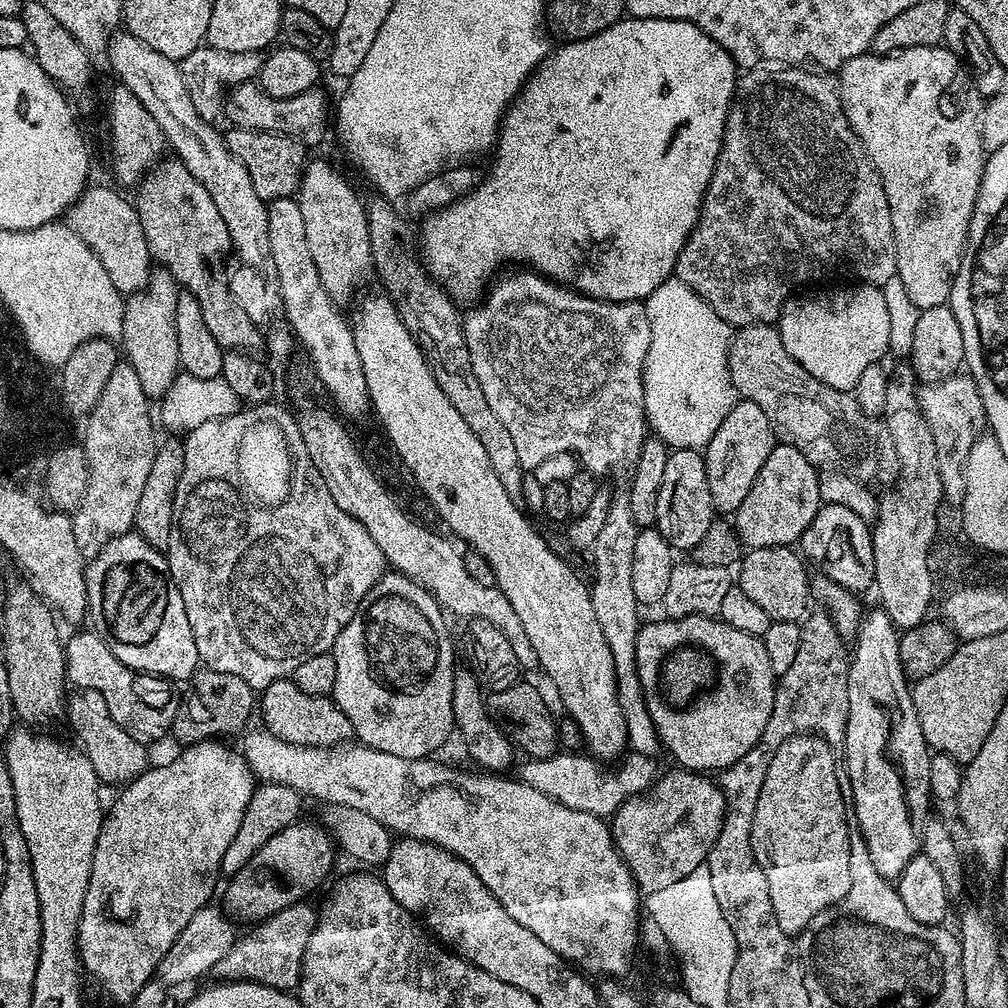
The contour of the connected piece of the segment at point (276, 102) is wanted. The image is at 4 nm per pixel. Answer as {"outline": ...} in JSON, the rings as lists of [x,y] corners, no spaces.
{"outline":[[[259,83],[238,84],[227,93],[222,105],[223,115],[228,115],[228,124],[233,128],[245,128],[255,132],[273,132],[279,136],[291,136],[305,145],[320,144],[330,128],[328,100],[320,90],[303,92],[294,98],[270,98],[260,89]]]}

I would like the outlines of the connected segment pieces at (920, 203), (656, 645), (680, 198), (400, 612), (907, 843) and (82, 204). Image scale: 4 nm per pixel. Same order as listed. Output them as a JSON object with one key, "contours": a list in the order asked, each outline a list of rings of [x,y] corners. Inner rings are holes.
{"contours":[[[[914,46],[907,48],[899,54],[889,54],[877,56],[875,54],[865,54],[850,58],[838,70],[838,91],[842,110],[854,130],[854,134],[862,142],[864,153],[868,155],[870,163],[876,167],[876,172],[880,175],[882,186],[886,190],[886,198],[890,202],[890,222],[892,223],[892,233],[894,234],[894,246],[896,247],[896,275],[900,276],[902,285],[906,286],[906,291],[910,294],[910,299],[914,306],[919,309],[929,308],[930,306],[942,306],[951,301],[953,290],[952,283],[960,269],[960,263],[964,257],[964,248],[968,245],[968,231],[970,222],[974,214],[974,206],[978,198],[978,190],[982,182],[984,173],[984,161],[986,159],[986,149],[982,142],[980,133],[980,113],[983,112],[986,103],[985,97],[981,96],[976,89],[975,83],[970,79],[970,73],[961,57],[954,55],[951,49],[945,46]],[[952,88],[952,104],[956,109],[952,116],[944,113],[944,95]]],[[[711,616],[659,619],[641,627],[636,639],[636,665],[646,710],[658,730],[663,751],[668,751],[680,763],[677,765],[689,772],[712,774],[726,769],[760,743],[762,730],[766,730],[774,710],[778,678],[770,670],[764,641]]],[[[635,18],[619,20],[614,26],[602,30],[602,34],[594,34],[585,40],[564,42],[559,46],[561,48],[558,49],[557,52],[555,49],[555,51],[547,56],[543,62],[541,62],[540,67],[524,81],[516,99],[505,108],[504,118],[500,121],[500,131],[494,145],[494,157],[496,156],[496,161],[493,162],[492,169],[486,172],[480,184],[472,189],[471,192],[466,193],[452,204],[446,205],[445,208],[432,212],[431,215],[425,219],[428,221],[425,222],[424,229],[418,232],[418,248],[422,253],[424,267],[428,269],[428,273],[432,275],[432,279],[435,280],[437,284],[441,285],[444,291],[457,302],[472,299],[472,301],[475,301],[477,297],[485,291],[486,285],[489,283],[488,275],[490,275],[495,268],[500,268],[503,264],[510,263],[511,260],[516,263],[513,265],[527,266],[529,269],[539,272],[541,276],[547,276],[555,280],[557,284],[571,286],[575,291],[582,293],[583,296],[589,296],[595,300],[609,300],[615,304],[618,302],[643,302],[647,300],[648,295],[651,294],[663,280],[667,280],[669,276],[675,273],[678,254],[682,250],[684,243],[687,242],[689,234],[694,230],[694,226],[700,217],[700,207],[704,201],[704,195],[708,189],[710,178],[714,174],[716,159],[718,158],[720,147],[724,141],[724,127],[726,126],[726,118],[728,117],[728,105],[732,103],[732,95],[736,93],[738,66],[732,61],[727,50],[722,46],[718,46],[718,42],[714,42],[714,38],[710,38],[706,35],[697,24],[691,24],[685,20],[637,20]]],[[[395,570],[385,571],[379,582],[365,593],[331,650],[334,667],[338,669],[331,697],[342,714],[350,718],[353,737],[359,743],[382,750],[382,754],[423,760],[436,754],[454,732],[454,678],[458,665],[444,619],[444,609],[423,586]]],[[[879,606],[865,611],[860,618],[860,629],[854,637],[856,649],[851,649],[848,661],[848,697],[850,698],[850,714],[846,718],[846,734],[842,745],[842,768],[848,771],[846,784],[852,787],[850,792],[850,808],[854,813],[855,827],[859,828],[866,842],[866,850],[870,854],[870,862],[874,862],[874,870],[882,874],[882,878],[897,881],[912,859],[921,855],[920,839],[922,826],[929,819],[930,805],[930,762],[932,756],[924,740],[922,726],[918,722],[918,710],[914,710],[912,689],[909,677],[904,674],[900,657],[900,632],[895,622]]],[[[93,183],[85,187],[80,197],[68,207],[66,223],[102,262],[102,270],[110,274],[110,282],[122,294],[144,291],[154,271],[152,254],[147,248],[146,237],[142,232],[136,205],[131,199],[119,196],[115,187],[107,188],[104,184]]]]}

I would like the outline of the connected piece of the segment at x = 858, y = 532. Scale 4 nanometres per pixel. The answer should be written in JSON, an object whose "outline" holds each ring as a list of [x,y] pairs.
{"outline":[[[821,503],[818,514],[814,514],[810,526],[806,526],[801,534],[798,548],[813,565],[816,563],[820,567],[817,569],[823,575],[847,592],[863,594],[875,585],[872,528],[869,521],[863,520],[847,506]]]}

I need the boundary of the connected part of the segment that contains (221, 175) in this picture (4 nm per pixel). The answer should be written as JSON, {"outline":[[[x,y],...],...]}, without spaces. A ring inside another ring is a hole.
{"outline":[[[120,30],[113,35],[108,41],[108,51],[106,60],[112,63],[112,68],[116,71],[116,76],[121,85],[130,90],[130,94],[134,94],[134,98],[138,98],[138,102],[142,102],[142,106],[146,106],[146,110],[150,110],[150,118],[154,118],[154,122],[158,122],[158,126],[162,130],[167,147],[174,151],[175,159],[184,164],[186,170],[190,172],[206,188],[210,197],[213,198],[218,212],[222,216],[222,221],[229,230],[229,238],[232,240],[232,246],[235,255],[240,255],[240,260],[244,264],[249,264],[248,268],[252,272],[263,269],[268,274],[268,280],[272,280],[272,284],[278,284],[276,271],[274,270],[274,258],[270,258],[270,236],[266,230],[266,222],[268,221],[268,204],[258,198],[258,194],[254,191],[254,182],[250,182],[250,174],[246,170],[246,166],[242,166],[242,162],[238,158],[234,158],[234,154],[228,148],[227,139],[215,127],[215,123],[203,120],[198,114],[198,110],[194,110],[194,102],[190,102],[190,94],[186,94],[186,84],[182,82],[182,70],[177,61],[166,58],[166,54],[158,54],[158,50],[150,50],[150,46],[146,46],[146,42],[142,42],[138,38],[134,38],[127,30]]]}

